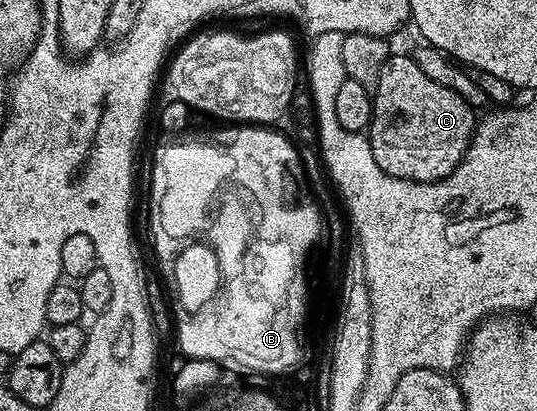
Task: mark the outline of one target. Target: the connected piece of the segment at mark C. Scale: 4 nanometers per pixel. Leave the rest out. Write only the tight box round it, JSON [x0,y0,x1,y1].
[367,56,475,181]

